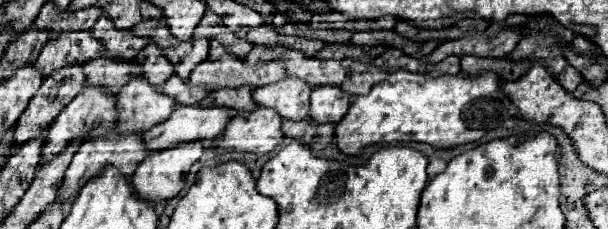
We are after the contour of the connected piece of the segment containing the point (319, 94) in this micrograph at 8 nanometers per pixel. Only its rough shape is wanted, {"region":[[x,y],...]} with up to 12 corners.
{"region":[[318,86],[310,96],[312,120],[340,122],[350,94],[340,86]]}

